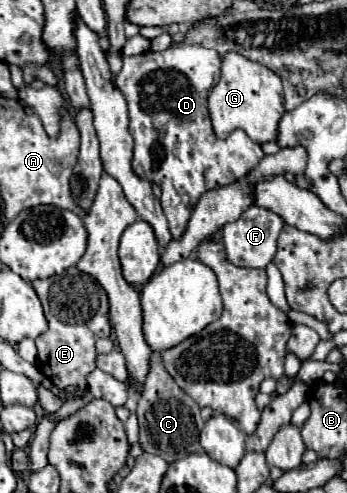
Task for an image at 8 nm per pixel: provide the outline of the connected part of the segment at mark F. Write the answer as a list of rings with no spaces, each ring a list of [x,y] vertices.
[[[259,205],[247,207],[237,221],[227,223],[223,227],[223,245],[227,249],[229,261],[239,265],[239,267],[255,267],[255,269],[267,267],[267,263],[271,263],[273,257],[275,257],[277,239],[279,239],[279,233],[281,233],[283,225],[285,223],[277,213],[273,213],[269,209],[263,209]]]

